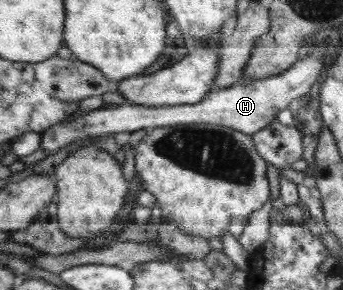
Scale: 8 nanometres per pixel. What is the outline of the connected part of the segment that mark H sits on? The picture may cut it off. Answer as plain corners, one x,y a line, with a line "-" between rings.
321,43
315,46
307,57
297,61
285,73
262,80
254,80
248,84
238,82
224,90
213,90
203,100
195,104
149,107
147,105
130,104
124,100
118,105
106,106
95,111
78,113
77,110
71,116
71,122
59,122
54,127
49,127
41,132
43,141
40,148
47,151
47,154
51,156
69,142
75,141
75,139
116,134
121,133
121,131
133,132
143,128
152,129
192,123
218,123
219,125
241,130
241,133
252,135
277,119
278,113
287,108
293,99
309,94
311,85
317,81
320,71
323,71
323,65
325,65
325,59
327,59
325,51
325,44

